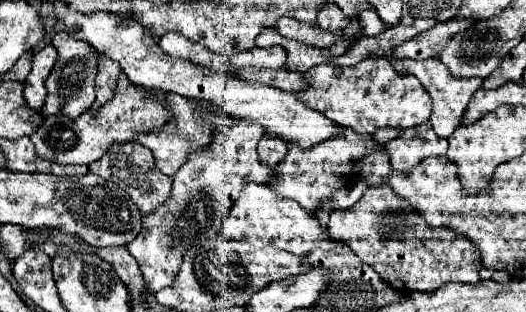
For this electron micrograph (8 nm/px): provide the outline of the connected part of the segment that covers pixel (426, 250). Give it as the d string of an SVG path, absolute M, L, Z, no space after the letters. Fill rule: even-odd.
M389 185L369 187L351 209L331 211L329 231L331 239L349 241L363 263L371 265L385 283L403 293L435 291L449 281L481 281L479 271L483 265L477 247L467 237L447 231L447 227L429 227L423 217L403 207L403 199Z

